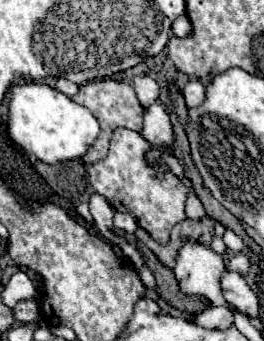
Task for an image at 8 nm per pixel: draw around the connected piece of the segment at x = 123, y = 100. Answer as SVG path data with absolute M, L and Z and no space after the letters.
M105 78L105 80L93 80L85 86L81 86L79 94L73 98L77 104L89 108L95 118L99 120L99 126L101 126L101 134L97 138L97 142L89 148L89 152L85 154L85 162L91 164L95 160L101 160L103 156L107 156L107 148L109 148L109 140L111 140L111 134L117 126L125 126L125 128L135 128L137 132L143 128L143 112L145 108L139 104L137 100L137 94L133 90L133 86L129 86L127 82L117 82L117 80L111 80L111 78Z

